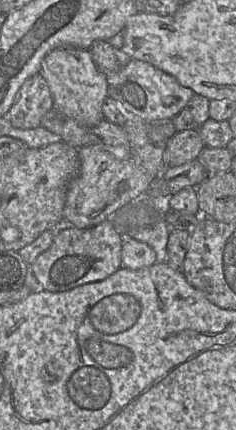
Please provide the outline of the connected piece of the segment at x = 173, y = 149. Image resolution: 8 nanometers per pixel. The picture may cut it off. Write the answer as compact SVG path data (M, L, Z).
M198 128L180 131L167 141L163 160L166 167L180 166L197 159L204 148Z

